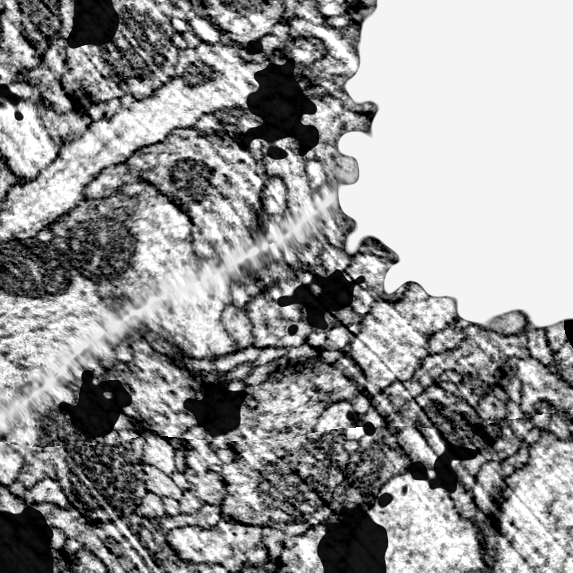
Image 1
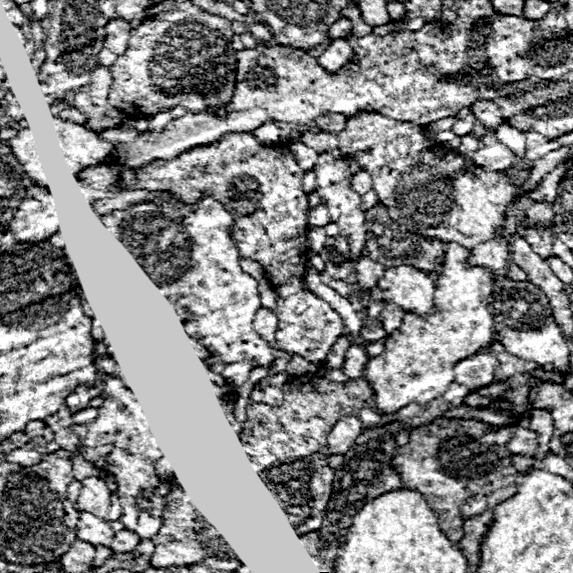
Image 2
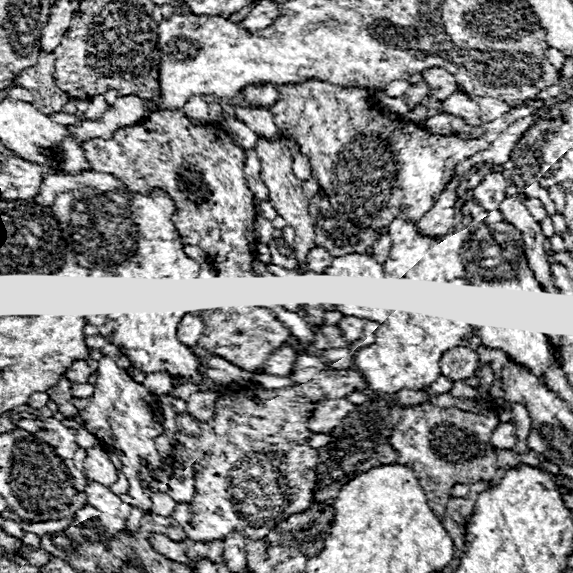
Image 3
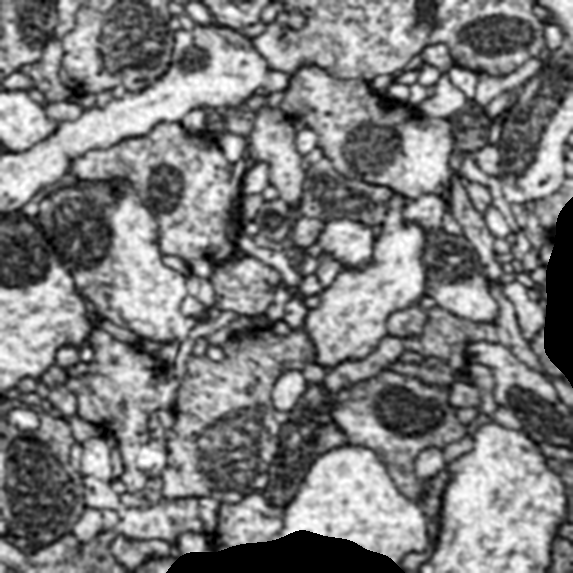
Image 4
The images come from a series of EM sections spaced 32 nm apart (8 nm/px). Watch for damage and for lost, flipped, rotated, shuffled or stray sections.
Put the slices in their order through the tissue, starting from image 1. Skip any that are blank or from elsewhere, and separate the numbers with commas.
1, 4, 2, 3

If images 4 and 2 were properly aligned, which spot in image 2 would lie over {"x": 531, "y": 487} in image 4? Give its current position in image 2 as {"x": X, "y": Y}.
{"x": 569, "y": 531}

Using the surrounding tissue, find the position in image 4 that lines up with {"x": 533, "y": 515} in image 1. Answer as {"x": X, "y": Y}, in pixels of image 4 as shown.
{"x": 480, "y": 499}

